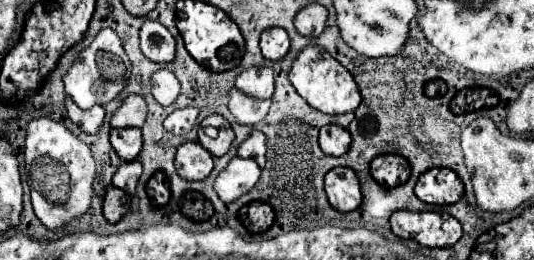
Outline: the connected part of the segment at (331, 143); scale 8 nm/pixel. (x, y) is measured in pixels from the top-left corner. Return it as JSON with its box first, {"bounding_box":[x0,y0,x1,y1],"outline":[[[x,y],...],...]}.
{"bounding_box":[319,125,351,157],"outline":[[[327,125],[319,133],[319,145],[321,145],[325,155],[341,157],[349,151],[349,143],[351,143],[349,133],[339,125]]]}

